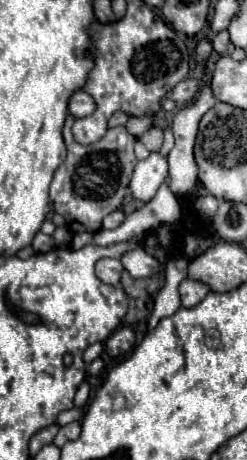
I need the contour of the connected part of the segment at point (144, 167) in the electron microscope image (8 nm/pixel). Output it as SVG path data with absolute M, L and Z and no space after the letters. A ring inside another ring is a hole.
M150 153L148 159L138 161L132 181L130 181L130 191L138 201L150 201L158 187L168 179L168 159L162 153Z

